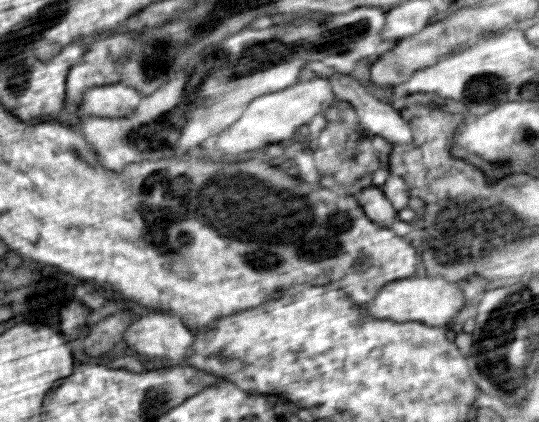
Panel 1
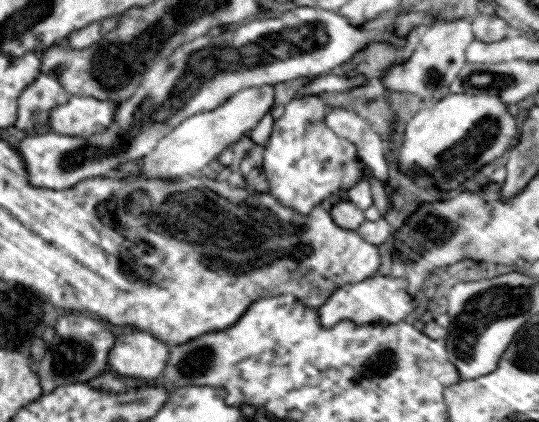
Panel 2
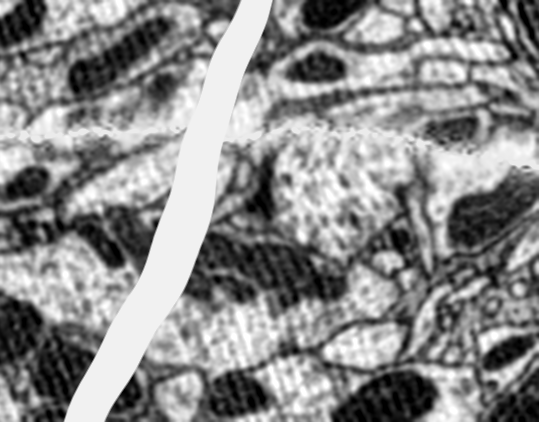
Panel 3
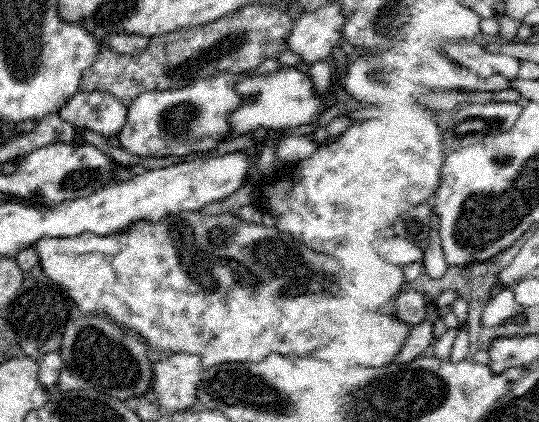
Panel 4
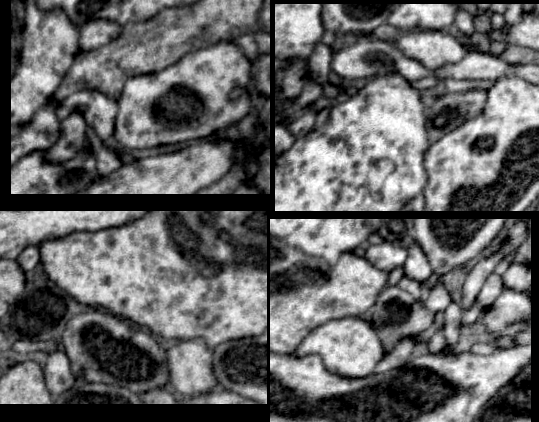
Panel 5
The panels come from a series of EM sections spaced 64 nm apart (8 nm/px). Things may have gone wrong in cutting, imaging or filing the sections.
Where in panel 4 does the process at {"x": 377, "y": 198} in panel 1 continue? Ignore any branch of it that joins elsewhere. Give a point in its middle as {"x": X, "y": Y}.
{"x": 398, "y": 251}

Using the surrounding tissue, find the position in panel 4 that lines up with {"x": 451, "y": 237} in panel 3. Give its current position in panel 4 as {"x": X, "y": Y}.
{"x": 460, "y": 229}

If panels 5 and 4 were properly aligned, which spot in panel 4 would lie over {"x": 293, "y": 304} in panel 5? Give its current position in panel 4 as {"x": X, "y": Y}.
{"x": 301, "y": 311}

